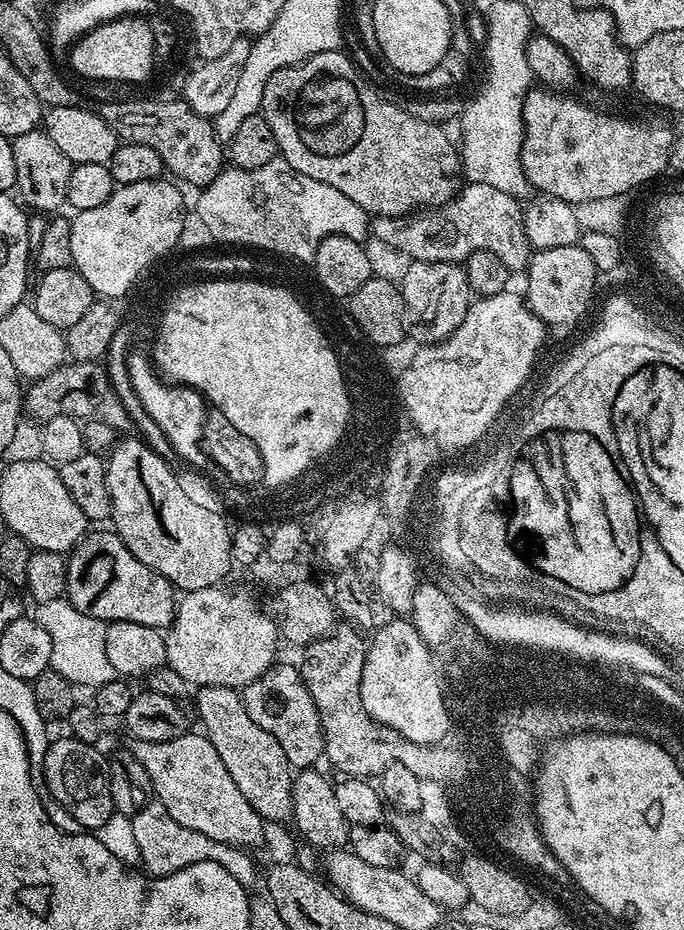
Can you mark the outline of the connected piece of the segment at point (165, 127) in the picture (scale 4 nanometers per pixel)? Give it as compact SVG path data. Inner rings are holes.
M145 98L140 106L128 107L123 104L97 103L94 111L115 130L121 141L145 144L150 146L150 150L158 150L158 158L162 158L165 169L169 173L173 172L171 175L177 181L185 180L188 184L205 186L214 182L225 167L226 148L216 134L215 123L209 117L199 116L192 111L183 99Z

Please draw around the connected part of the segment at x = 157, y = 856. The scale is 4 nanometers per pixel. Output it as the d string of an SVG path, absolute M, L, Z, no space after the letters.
M153 799L138 814L132 817L134 838L137 839L140 861L150 876L169 876L194 862L216 861L234 875L240 885L251 889L256 882L256 868L245 849L230 847L228 844L214 842L212 838L189 830L175 822L159 800Z

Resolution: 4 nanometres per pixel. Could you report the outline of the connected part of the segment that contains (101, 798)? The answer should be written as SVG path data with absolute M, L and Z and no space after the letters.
M73 738L67 740L53 739L46 750L44 759L43 787L48 787L48 792L77 820L79 827L84 830L95 830L114 814L112 799L110 798L110 774L105 753L99 752L96 744L87 744Z

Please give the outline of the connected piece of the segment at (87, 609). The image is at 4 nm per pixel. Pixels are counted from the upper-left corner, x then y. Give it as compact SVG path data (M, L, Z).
M89 531L67 557L66 599L82 614L111 622L139 622L166 630L176 617L177 589L162 574L146 566L122 542L115 531Z

